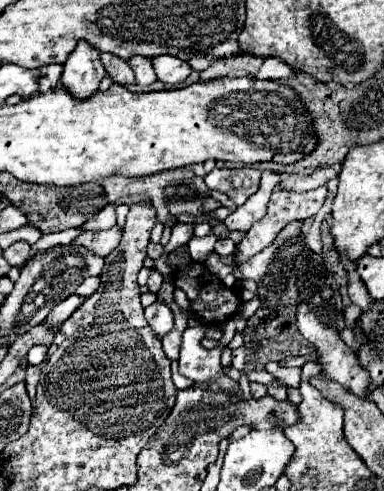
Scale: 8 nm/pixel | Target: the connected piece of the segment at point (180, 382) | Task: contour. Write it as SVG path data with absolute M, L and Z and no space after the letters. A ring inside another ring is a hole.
M172 361L171 362L171 374L172 374L172 380L178 390L184 390L189 387L191 387L194 382L182 375L180 375L178 371L178 362Z

